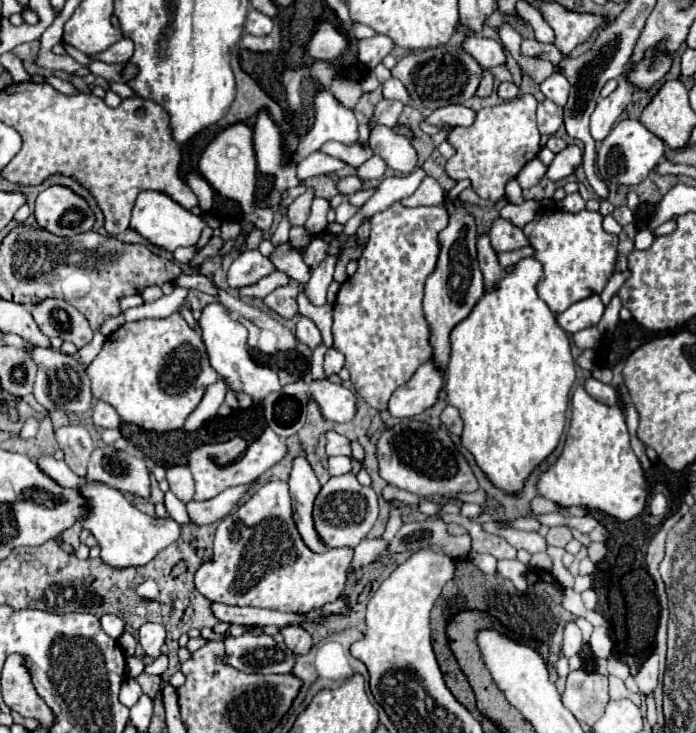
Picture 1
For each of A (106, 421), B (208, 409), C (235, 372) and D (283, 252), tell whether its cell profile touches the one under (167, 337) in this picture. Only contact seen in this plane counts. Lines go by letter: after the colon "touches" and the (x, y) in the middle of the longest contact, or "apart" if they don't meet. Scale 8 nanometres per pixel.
A: touches (112, 407)
B: touches (199, 403)
C: touches (208, 356)
D: apart

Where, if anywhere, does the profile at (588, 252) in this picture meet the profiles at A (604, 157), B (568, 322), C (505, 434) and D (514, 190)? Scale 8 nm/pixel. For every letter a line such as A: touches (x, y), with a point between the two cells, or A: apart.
A: apart
B: touches (578, 301)
C: touches (537, 285)
D: apart

